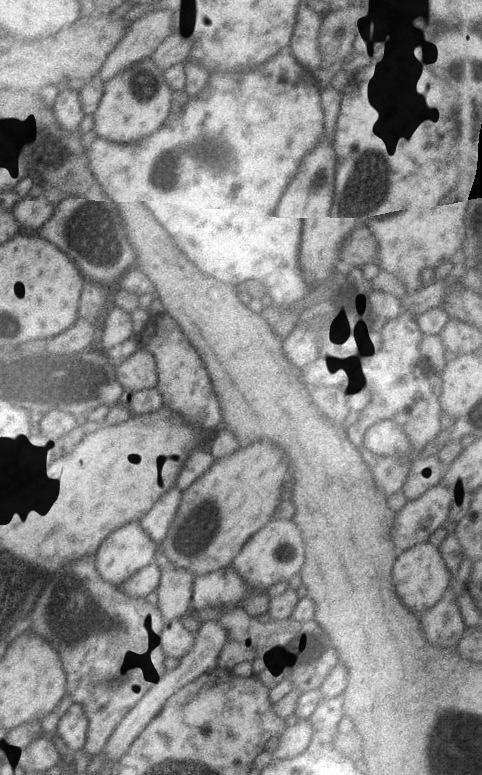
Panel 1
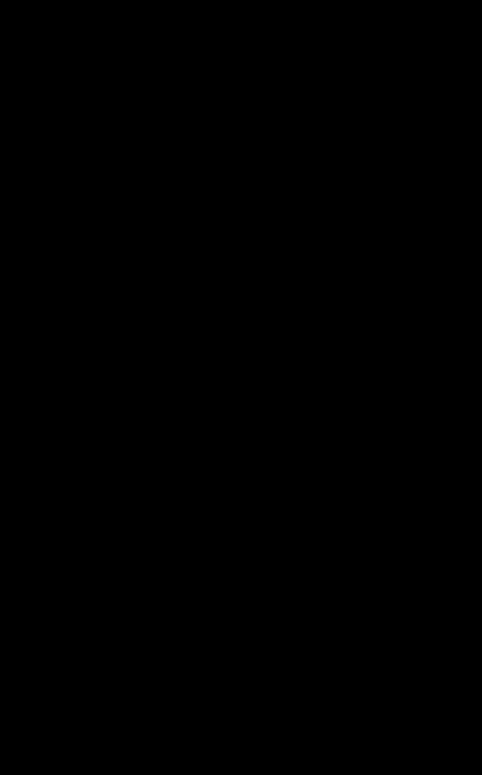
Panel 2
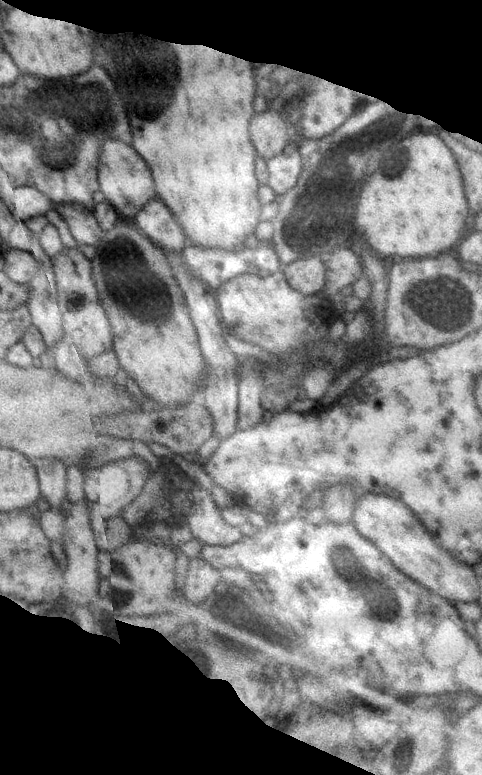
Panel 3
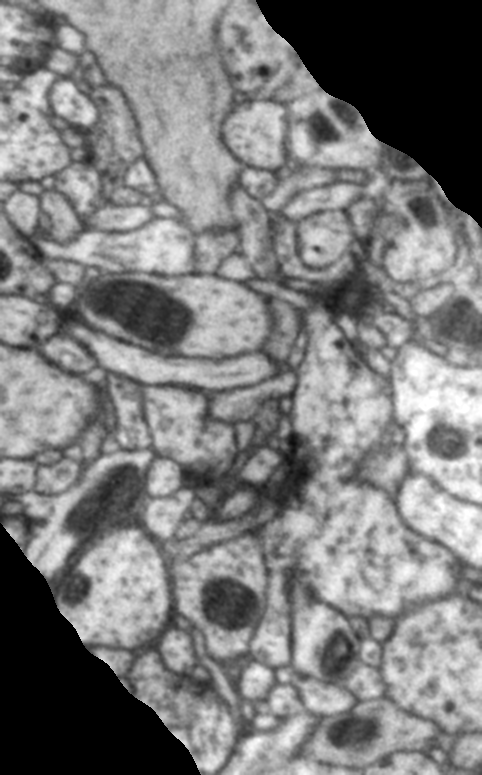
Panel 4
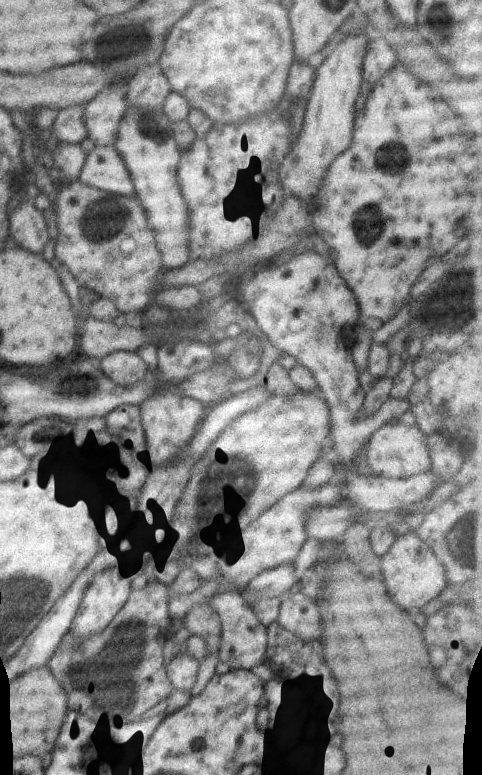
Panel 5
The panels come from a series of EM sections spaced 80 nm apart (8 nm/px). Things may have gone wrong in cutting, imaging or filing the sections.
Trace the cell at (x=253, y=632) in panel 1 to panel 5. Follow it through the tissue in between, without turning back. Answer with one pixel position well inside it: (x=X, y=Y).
(x=300, y=663)

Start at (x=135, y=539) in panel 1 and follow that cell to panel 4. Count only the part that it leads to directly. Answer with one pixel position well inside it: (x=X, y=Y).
(x=19, y=322)

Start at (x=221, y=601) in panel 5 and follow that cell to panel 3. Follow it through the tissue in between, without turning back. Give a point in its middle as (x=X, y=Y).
(x=3, y=293)

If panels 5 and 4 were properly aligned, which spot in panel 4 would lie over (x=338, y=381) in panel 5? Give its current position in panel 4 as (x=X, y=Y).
(x=320, y=332)

